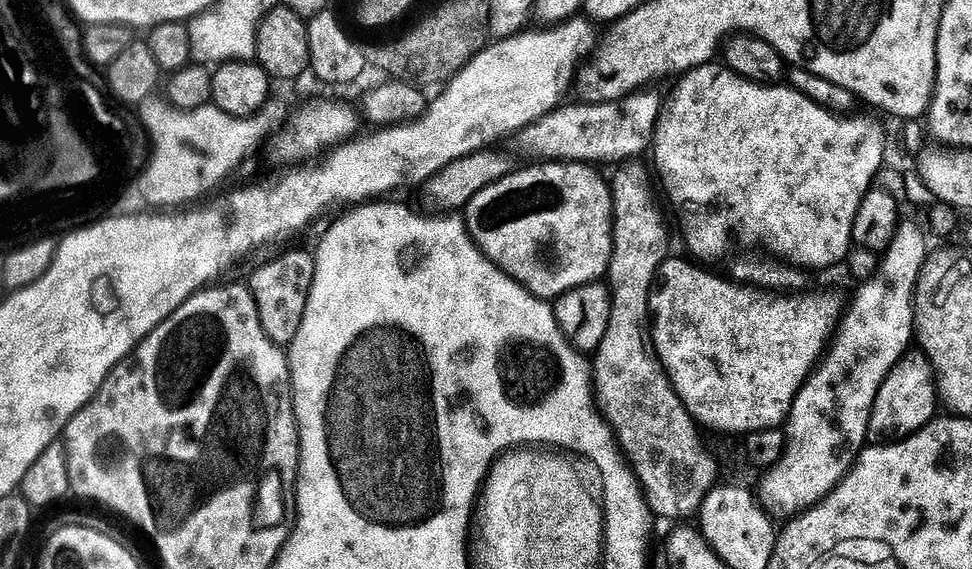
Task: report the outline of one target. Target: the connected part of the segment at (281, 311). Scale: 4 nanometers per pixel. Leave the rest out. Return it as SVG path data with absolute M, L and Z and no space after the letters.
M284 252L277 260L272 260L269 264L264 264L252 276L250 287L252 297L258 306L258 318L262 322L262 330L266 332L269 339L279 346L291 345L293 338L298 334L302 326L302 318L306 314L306 302L314 282L316 273L316 258L309 252Z

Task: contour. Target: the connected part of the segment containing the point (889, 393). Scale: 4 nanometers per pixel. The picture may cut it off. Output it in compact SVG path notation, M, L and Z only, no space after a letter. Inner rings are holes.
M905 354L900 357L900 363L893 366L892 373L882 382L874 398L874 406L868 423L867 443L869 445L879 446L905 440L906 437L925 428L931 420L937 419L938 393L934 373L929 367L926 356L912 355Z

